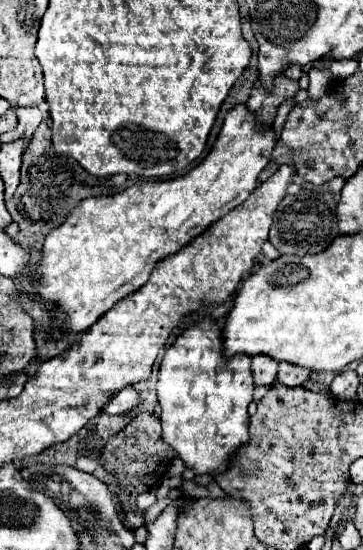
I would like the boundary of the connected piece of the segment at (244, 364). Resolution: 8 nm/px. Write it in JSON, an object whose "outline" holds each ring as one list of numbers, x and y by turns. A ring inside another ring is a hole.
{"outline":[[210,317,176,335,160,363,156,393,162,407,162,437,198,475,224,471,234,449,250,441,248,405,254,391,250,367,250,355,224,357,222,329]]}

